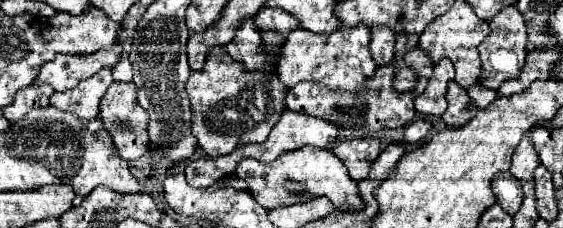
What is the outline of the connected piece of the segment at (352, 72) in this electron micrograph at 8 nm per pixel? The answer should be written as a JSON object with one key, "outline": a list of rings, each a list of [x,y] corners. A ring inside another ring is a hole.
{"outline":[[[342,24],[330,36],[318,36],[304,28],[294,30],[282,46],[282,54],[278,60],[278,78],[288,86],[296,86],[298,82],[320,82],[330,90],[346,90],[350,94],[358,94],[368,88],[376,72],[376,62],[370,54],[370,28],[366,26],[346,26]]]}

